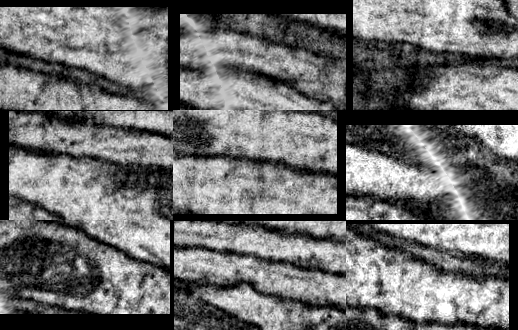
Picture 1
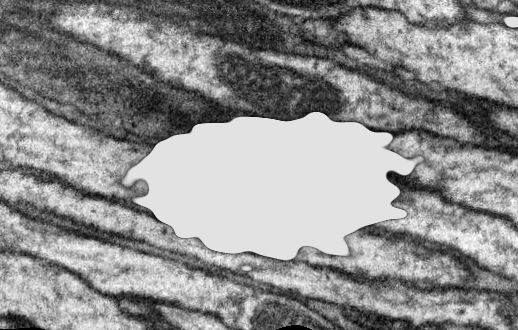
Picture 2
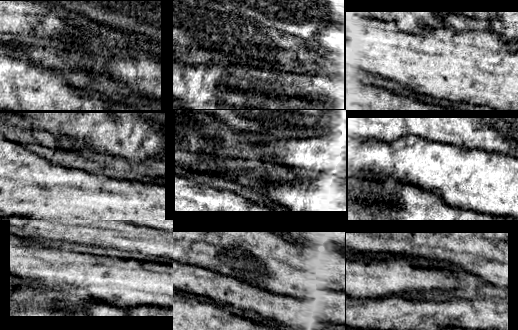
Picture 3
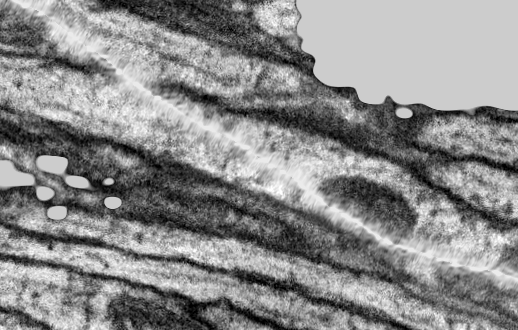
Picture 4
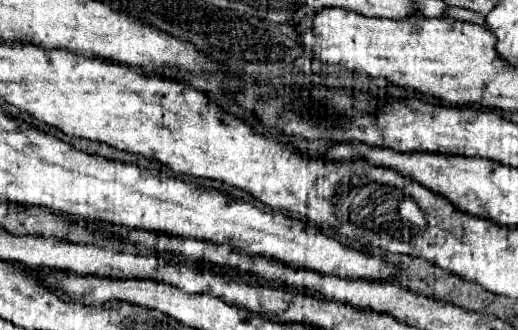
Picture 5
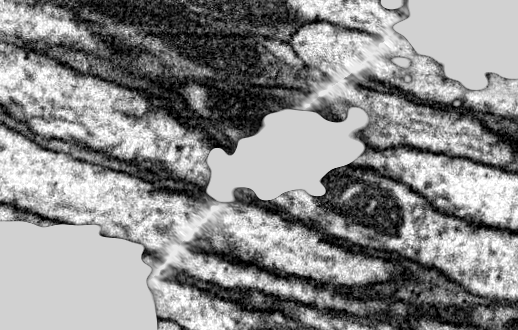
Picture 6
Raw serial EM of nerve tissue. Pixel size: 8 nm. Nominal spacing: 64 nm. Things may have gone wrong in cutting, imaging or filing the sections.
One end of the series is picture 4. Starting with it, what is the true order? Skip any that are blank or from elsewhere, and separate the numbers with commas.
4, 1, 5, 6, 3, 2

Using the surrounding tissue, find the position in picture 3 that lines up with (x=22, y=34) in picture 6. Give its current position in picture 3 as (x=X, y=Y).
(x=35, y=39)

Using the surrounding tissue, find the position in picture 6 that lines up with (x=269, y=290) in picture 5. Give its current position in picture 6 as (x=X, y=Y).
(x=245, y=284)

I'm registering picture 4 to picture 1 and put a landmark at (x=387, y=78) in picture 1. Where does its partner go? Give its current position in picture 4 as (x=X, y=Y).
(x=358, y=111)

